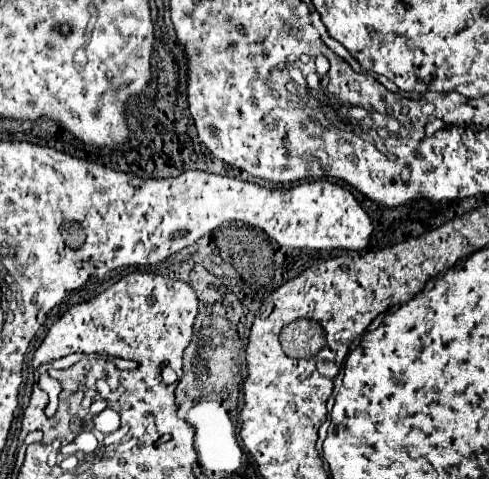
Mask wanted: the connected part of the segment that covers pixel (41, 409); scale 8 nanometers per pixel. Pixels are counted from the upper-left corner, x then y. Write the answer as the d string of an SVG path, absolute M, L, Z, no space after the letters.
M29 405L25 409L23 429L21 429L23 435L27 435L29 431L35 431L35 429L39 429L43 425L43 421L45 421L45 407L47 405Z

